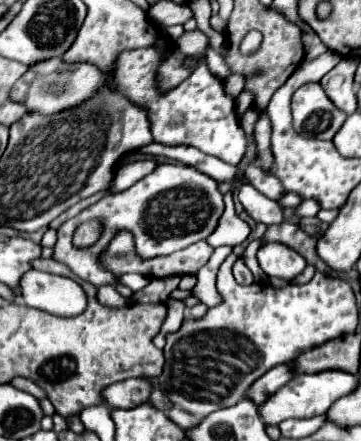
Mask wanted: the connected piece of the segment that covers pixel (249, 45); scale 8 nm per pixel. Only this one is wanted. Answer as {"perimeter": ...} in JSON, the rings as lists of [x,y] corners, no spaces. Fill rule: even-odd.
{"perimeter":[[[248,32],[248,34],[244,36],[242,44],[240,44],[242,54],[252,54],[252,52],[260,46],[260,42],[262,42],[262,34],[258,34],[258,32]]]}

